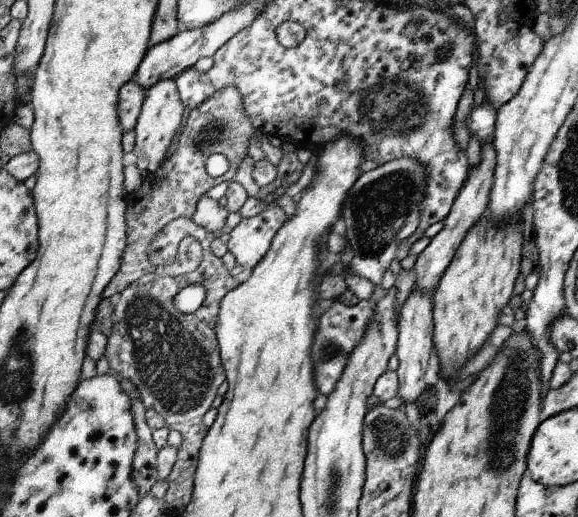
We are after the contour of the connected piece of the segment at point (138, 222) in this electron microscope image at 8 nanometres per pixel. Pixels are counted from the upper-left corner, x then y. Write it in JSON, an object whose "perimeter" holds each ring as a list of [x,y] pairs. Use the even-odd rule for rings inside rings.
{"perimeter":[[[234,86],[218,88],[213,96],[197,105],[189,114],[180,134],[180,141],[171,156],[167,157],[155,172],[154,177],[144,179],[144,186],[133,191],[128,200],[128,246],[122,256],[120,270],[108,284],[102,298],[113,297],[123,292],[133,281],[147,273],[162,277],[176,277],[193,272],[203,260],[203,251],[199,242],[189,242],[185,238],[179,245],[179,258],[165,268],[154,267],[148,261],[150,242],[156,234],[172,220],[179,217],[191,218],[198,200],[213,186],[234,180],[240,164],[247,157],[249,140],[255,130],[249,115],[244,109],[242,96]],[[215,153],[224,154],[229,160],[229,169],[220,177],[211,177],[205,171],[205,160]]]}

